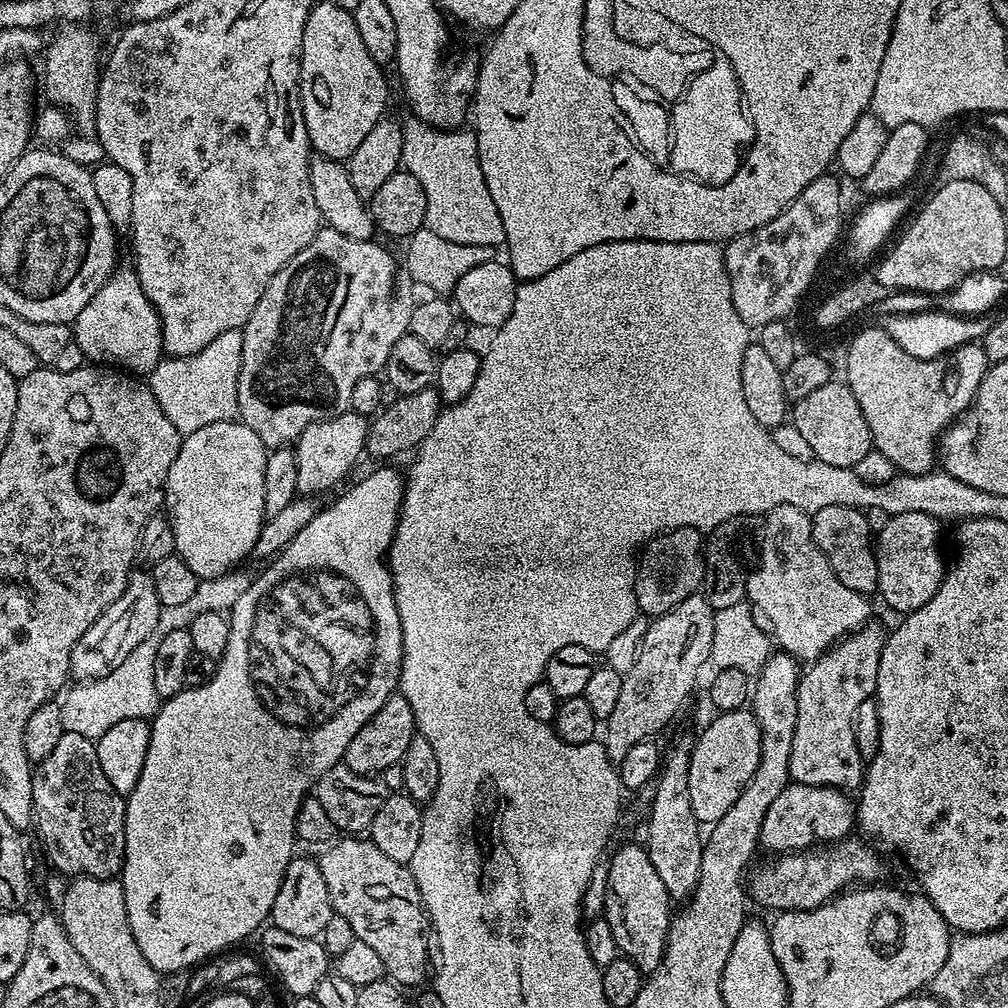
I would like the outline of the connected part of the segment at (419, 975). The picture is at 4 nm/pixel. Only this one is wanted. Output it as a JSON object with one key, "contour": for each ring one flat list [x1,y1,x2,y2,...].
{"contour":[[356,834,333,839,323,850,318,863,322,878,326,878,326,890,330,890,333,913,346,918,356,938,375,950,395,983,422,983,428,972,430,925,411,867,386,858,372,839]]}

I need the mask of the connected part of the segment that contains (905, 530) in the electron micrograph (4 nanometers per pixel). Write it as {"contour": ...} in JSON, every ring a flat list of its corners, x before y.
{"contour":[[898,514,890,516,886,526,875,533,878,596,899,614,926,606,944,581,946,563,940,553,940,524,941,521,930,514]]}

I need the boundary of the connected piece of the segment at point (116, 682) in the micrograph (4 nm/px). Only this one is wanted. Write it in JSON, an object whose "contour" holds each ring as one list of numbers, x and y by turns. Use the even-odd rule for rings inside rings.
{"contour":[[151,635,146,642,134,646,122,666,110,670,110,674,97,680,73,683,63,693,64,700,59,701,64,731,82,734,87,740,95,742,102,734,106,734,106,730,110,730,110,726,126,722,126,718,148,720,155,716,162,701,158,690,154,690,154,654,158,654,158,639]]}

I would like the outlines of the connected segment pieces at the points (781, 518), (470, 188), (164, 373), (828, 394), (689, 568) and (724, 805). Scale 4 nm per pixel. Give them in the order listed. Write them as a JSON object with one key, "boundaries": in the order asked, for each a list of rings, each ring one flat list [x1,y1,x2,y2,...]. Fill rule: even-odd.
{"boundaries":[[[779,504,763,513,763,520,764,525,760,528,760,565,756,572,749,571,746,576,747,603,752,605,762,620,764,615,763,623,779,651,790,653,800,662,817,660,837,640,844,639,869,623,871,616,868,615,872,612,868,605,869,597,838,582,834,570,830,570,830,562,826,562,822,550,818,550,814,542,812,517,809,513,798,510,798,506]],[[415,118,403,121,404,137,402,138,403,171,414,174,418,182,422,182,422,190,426,190,426,218,424,227,434,230,434,234,447,238,450,242,462,242,466,246,490,246,493,250,504,244,504,227,502,214,498,214,498,206,494,206,494,198,490,198,490,189,486,186,486,178,482,178,482,162,478,158,478,142,475,131,441,130,432,128,426,122]],[[241,329,226,330,226,334,218,334,210,346,202,346,198,354,162,359,152,372,147,373,148,388,154,398,158,398,158,406,162,406,166,418,170,418,174,430,178,430,181,437,202,430,202,426,210,426,210,422,237,419,243,337]],[[833,382,821,386,808,397,795,401,790,408,790,422,810,446,813,457,830,466,855,469,861,458,873,451,870,426,866,426,862,406,858,406,858,398,854,398,847,383]],[[693,527,667,530,645,544,637,563,635,578,636,606,643,615,645,613,648,618,662,616,701,587,706,576,703,544,701,531]],[[751,711,722,712,713,717,704,733,695,737,690,758,690,806,704,826,717,824,738,802,738,794,750,782,760,757,760,727]]]}

